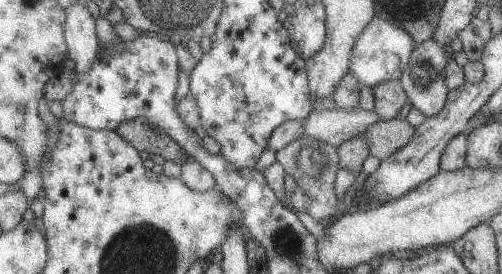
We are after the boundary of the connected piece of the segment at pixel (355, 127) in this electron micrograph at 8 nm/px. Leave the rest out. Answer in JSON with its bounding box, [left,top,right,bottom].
[302,107,379,147]

